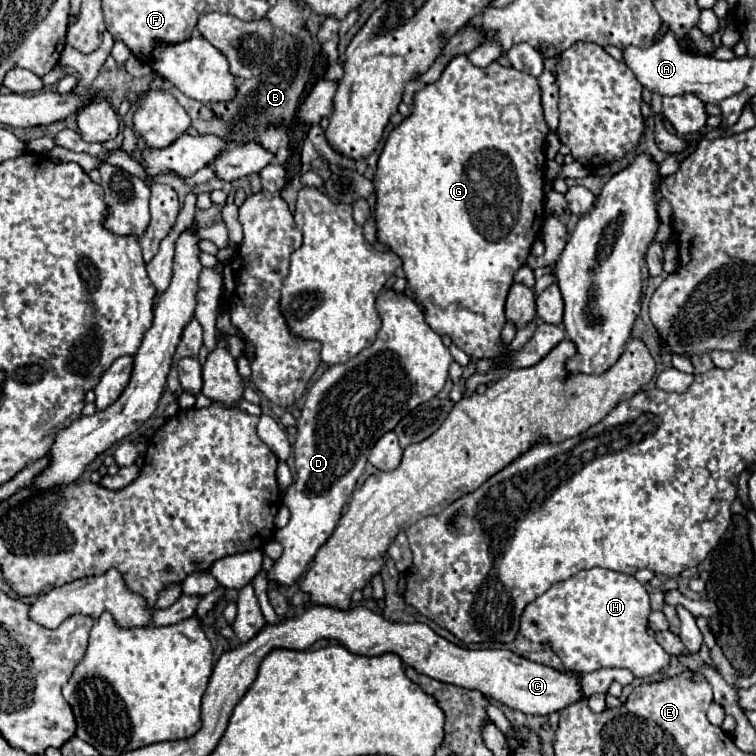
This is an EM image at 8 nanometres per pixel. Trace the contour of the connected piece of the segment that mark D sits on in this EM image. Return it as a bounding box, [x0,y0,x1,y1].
[269,290,453,586]

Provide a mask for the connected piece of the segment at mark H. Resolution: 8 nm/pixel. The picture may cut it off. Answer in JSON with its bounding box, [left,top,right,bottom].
[521,568,671,678]

